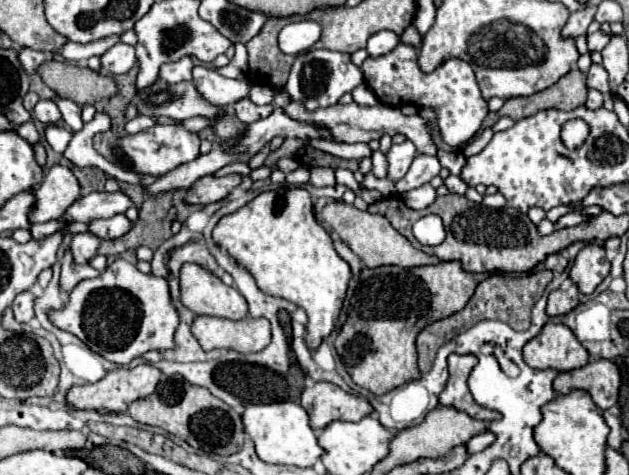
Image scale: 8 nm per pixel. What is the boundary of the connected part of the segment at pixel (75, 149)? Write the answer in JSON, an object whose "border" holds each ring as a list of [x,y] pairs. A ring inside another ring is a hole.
{"border":[[[97,111],[95,119],[85,123],[85,127],[81,131],[77,131],[67,147],[67,151],[63,153],[63,157],[67,161],[71,161],[75,167],[97,167],[105,173],[109,173],[111,177],[115,177],[117,181],[127,181],[127,183],[143,183],[143,185],[151,185],[151,183],[160,179],[151,175],[138,175],[136,173],[129,173],[113,163],[109,163],[105,157],[101,157],[95,147],[93,147],[93,135],[99,131],[107,131],[111,127],[109,117],[103,111]]]}

